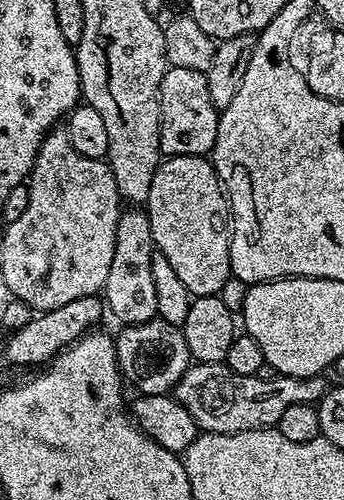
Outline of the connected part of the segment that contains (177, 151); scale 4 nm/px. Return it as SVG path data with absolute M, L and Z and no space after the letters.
M188 67L167 68L158 92L162 116L160 147L166 157L201 157L209 154L216 143L219 109L208 95L206 74Z

